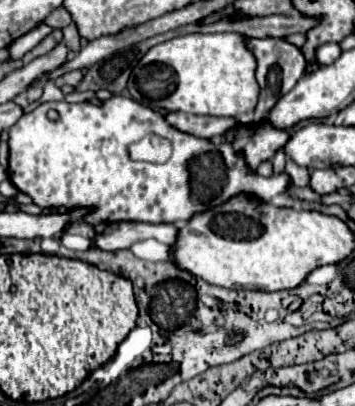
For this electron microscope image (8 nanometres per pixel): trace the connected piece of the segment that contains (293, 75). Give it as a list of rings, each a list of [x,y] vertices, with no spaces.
[[[245,36],[245,46],[253,52],[253,56],[257,60],[255,78],[259,82],[259,86],[261,86],[261,94],[259,94],[259,104],[257,104],[257,108],[253,112],[253,122],[261,124],[265,120],[267,112],[275,106],[275,102],[283,94],[287,94],[297,84],[297,80],[305,74],[307,60],[301,54],[301,48],[287,42],[285,38],[247,38]]]

